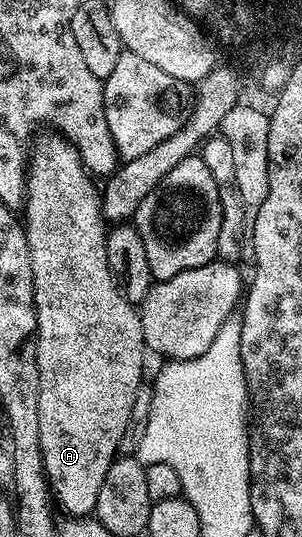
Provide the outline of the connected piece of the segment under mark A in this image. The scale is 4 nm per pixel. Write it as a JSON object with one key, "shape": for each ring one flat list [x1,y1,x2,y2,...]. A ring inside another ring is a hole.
{"shape":[[66,143,52,145,45,153,40,153,31,160,30,170,26,178,26,204,22,209,24,234,28,236,30,247,30,267,32,268,32,282,34,283,34,303,36,304,35,347,38,375,40,376,40,390,38,391,38,431,40,432,40,446,44,470,48,476,48,485,52,488,55,504,68,512,72,519,84,519,95,514,98,503,98,491,102,491,102,479,106,479,106,471,110,471,113,461,120,453,122,431,126,431,126,423,130,423,130,411,134,411,134,395,138,395,138,387,145,380,144,353,146,346,142,335,142,323,137,306,131,305,116,286,112,277,110,263,106,259,106,220,101,213,101,190,92,186,93,178,84,168,84,160,80,153]]}

